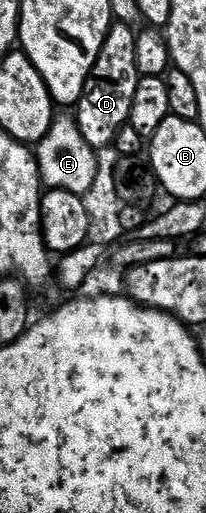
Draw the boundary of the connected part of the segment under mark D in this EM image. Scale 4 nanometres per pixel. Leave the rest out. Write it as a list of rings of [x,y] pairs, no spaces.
[[[113,23],[108,28],[106,39],[102,43],[102,51],[88,77],[86,87],[82,91],[82,99],[74,116],[82,131],[82,139],[90,143],[97,151],[109,148],[115,142],[117,133],[128,124],[130,107],[134,107],[134,91],[138,91],[140,72],[138,59],[134,59],[137,30],[130,25]]]

